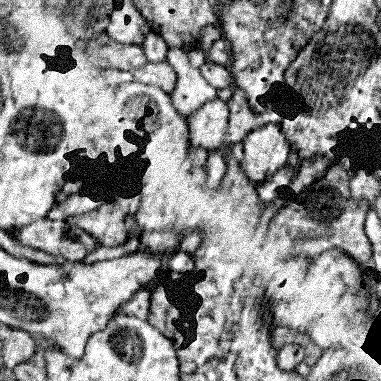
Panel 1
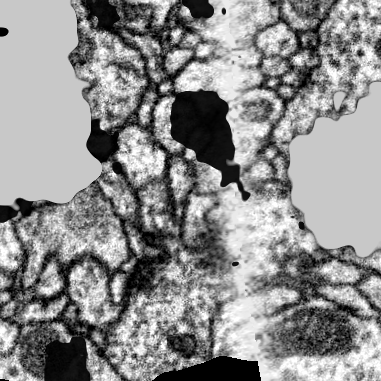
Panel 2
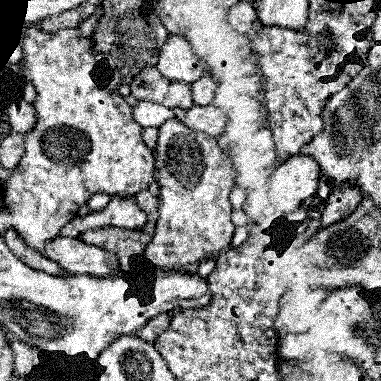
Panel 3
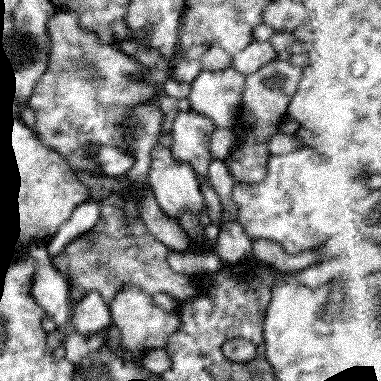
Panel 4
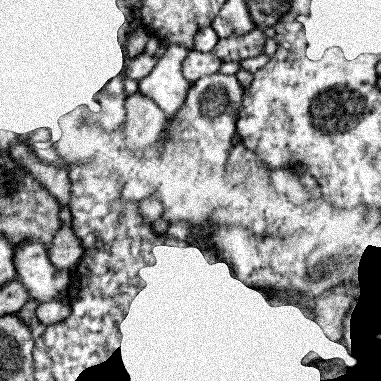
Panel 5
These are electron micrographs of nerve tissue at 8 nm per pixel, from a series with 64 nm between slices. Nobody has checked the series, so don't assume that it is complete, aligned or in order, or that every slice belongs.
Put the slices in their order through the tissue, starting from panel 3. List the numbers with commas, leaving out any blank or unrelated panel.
3, 1, 5, 2, 4

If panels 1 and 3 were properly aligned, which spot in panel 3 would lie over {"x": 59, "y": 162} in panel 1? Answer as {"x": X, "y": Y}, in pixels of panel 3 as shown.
{"x": 81, "y": 180}

